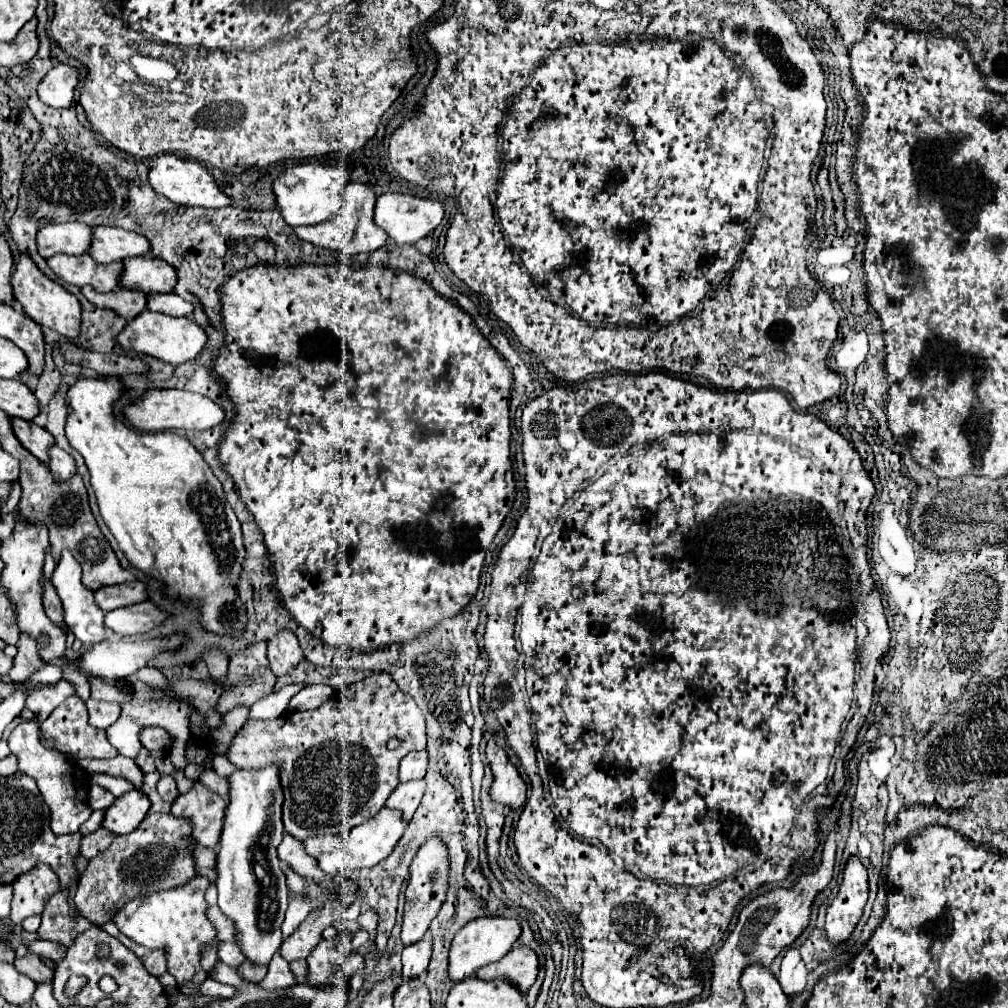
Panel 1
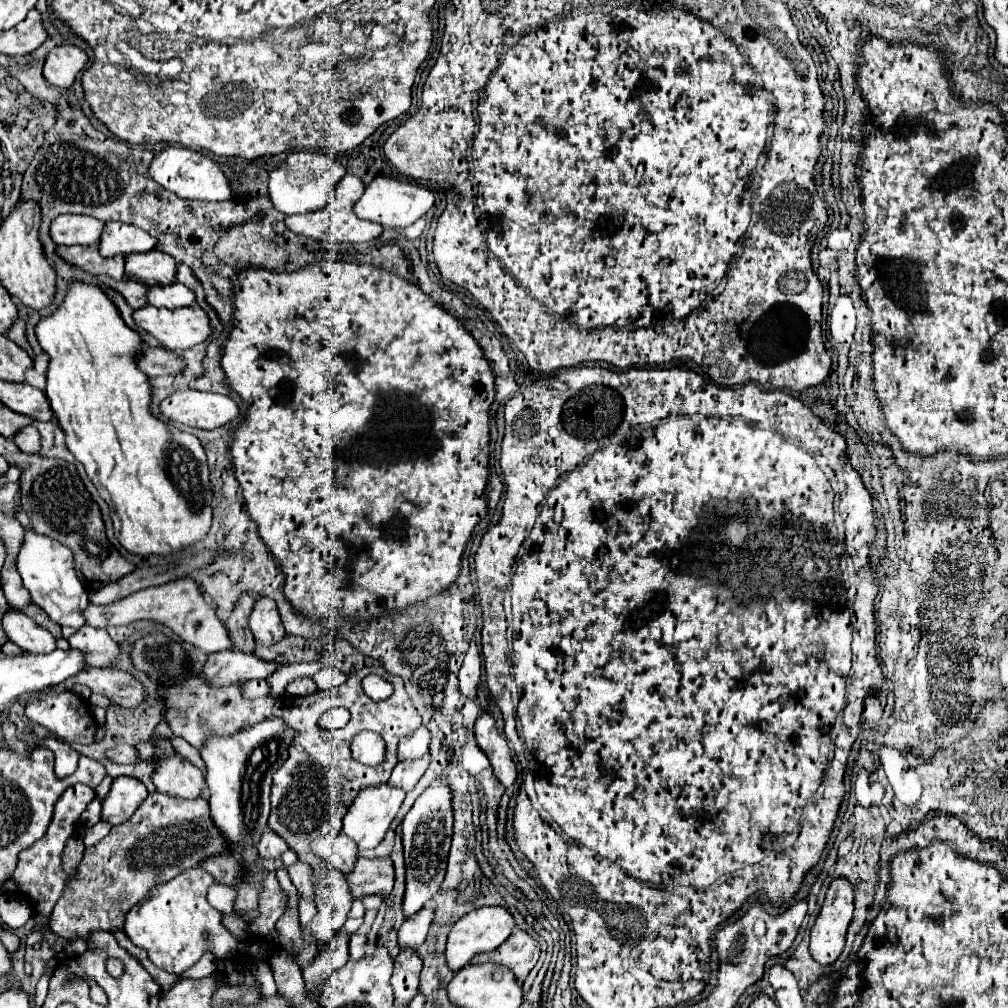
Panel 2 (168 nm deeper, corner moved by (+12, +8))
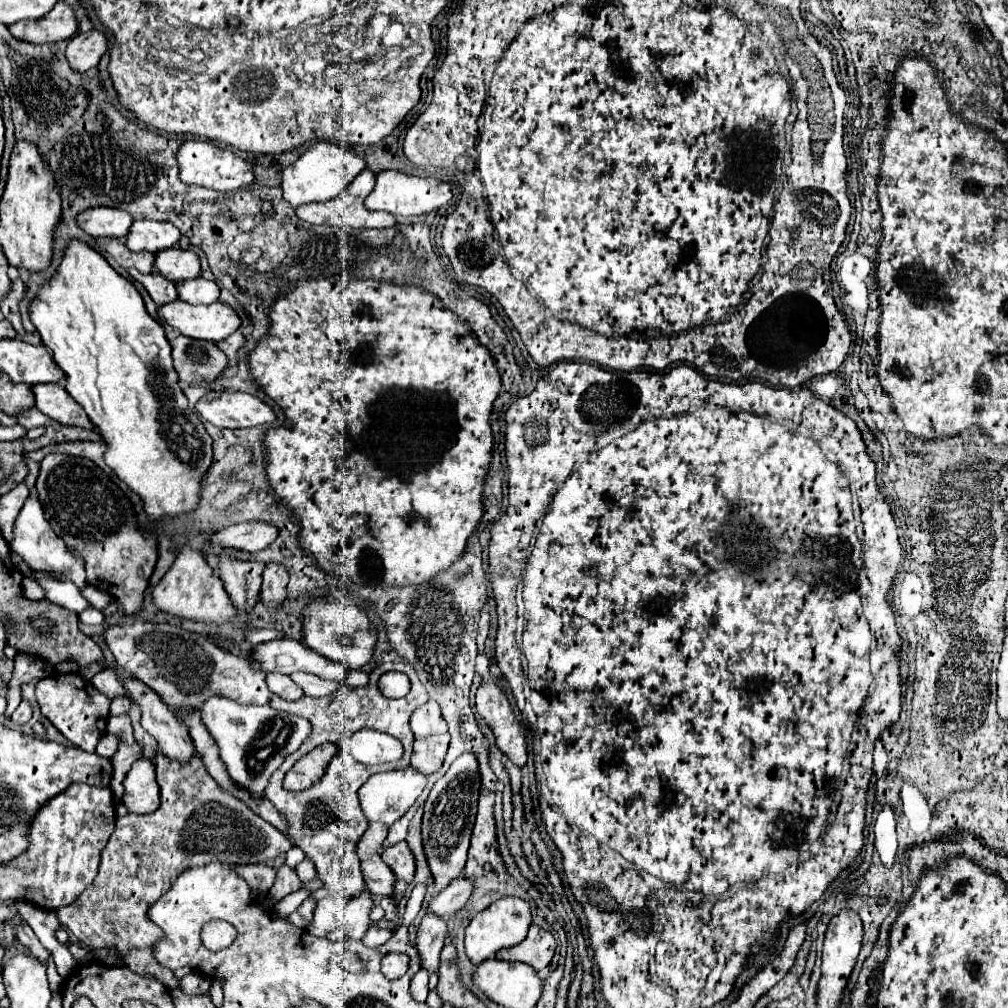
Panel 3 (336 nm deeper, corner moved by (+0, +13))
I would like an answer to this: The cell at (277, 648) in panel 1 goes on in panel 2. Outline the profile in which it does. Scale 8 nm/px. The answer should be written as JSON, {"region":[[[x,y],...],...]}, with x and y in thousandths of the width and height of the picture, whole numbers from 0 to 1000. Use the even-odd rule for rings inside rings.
{"region":[[[255,595],[247,613],[247,623],[259,641],[271,641],[281,631],[281,619],[271,595]]]}

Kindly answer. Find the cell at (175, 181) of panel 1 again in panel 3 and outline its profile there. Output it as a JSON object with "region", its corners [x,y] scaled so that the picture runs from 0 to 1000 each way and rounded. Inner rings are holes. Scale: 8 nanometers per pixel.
{"region":[[[199,138],[184,140],[176,152],[176,162],[178,162],[178,174],[184,182],[207,186],[207,188],[221,189],[221,191],[245,186],[253,178],[249,162],[245,162],[237,154],[229,152],[227,148],[219,148],[211,140],[199,140]]]}

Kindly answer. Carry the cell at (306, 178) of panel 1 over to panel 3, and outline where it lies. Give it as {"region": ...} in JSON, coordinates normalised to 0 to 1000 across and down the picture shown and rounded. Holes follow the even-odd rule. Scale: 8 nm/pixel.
{"region":[[[324,140],[313,142],[291,164],[281,168],[281,182],[279,182],[281,195],[291,205],[311,199],[326,199],[334,195],[360,168],[364,168],[364,162],[356,152],[348,148],[338,148],[332,142]]]}

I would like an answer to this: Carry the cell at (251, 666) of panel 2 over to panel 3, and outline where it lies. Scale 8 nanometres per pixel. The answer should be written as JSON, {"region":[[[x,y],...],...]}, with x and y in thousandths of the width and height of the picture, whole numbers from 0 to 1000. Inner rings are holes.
{"region":[[[273,634],[251,642],[251,656],[253,662],[263,668],[275,666],[281,670],[289,670],[293,666],[303,666],[334,678],[340,678],[346,666],[344,660],[330,658],[293,634]]]}

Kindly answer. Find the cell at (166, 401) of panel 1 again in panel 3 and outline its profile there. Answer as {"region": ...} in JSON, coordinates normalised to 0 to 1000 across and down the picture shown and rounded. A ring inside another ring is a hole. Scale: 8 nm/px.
{"region":[[[209,388],[197,396],[195,408],[207,420],[225,426],[265,422],[275,416],[273,408],[257,394],[235,388],[221,388],[221,390]]]}

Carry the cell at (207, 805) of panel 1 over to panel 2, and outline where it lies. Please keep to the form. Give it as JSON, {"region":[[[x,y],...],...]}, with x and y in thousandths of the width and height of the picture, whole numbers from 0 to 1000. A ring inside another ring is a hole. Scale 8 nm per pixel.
{"region":[[[156,734],[156,750],[160,752],[160,758],[158,762],[152,766],[152,776],[156,780],[156,786],[160,788],[166,788],[166,790],[172,790],[172,792],[197,792],[203,788],[203,768],[193,762],[189,756],[186,756],[184,752],[176,750],[172,744],[170,744],[170,736],[168,734]]]}

